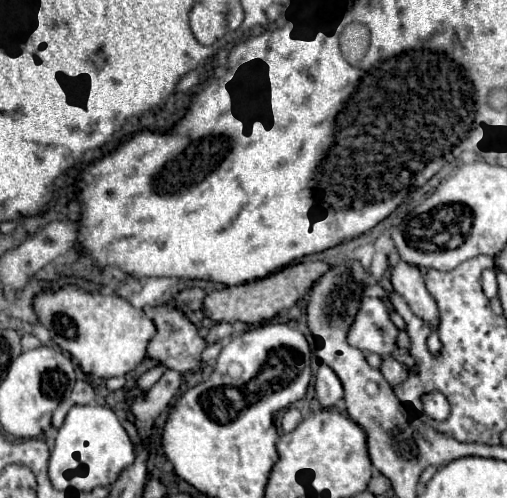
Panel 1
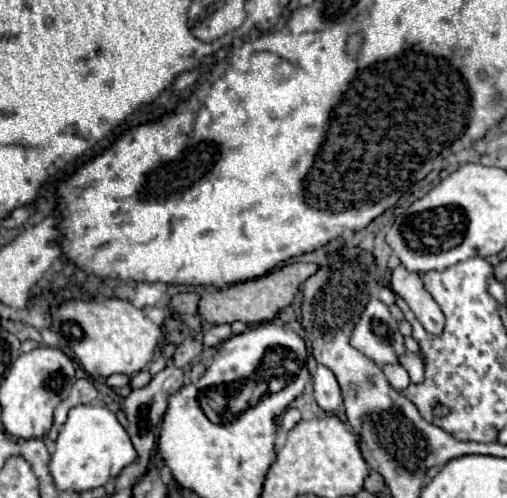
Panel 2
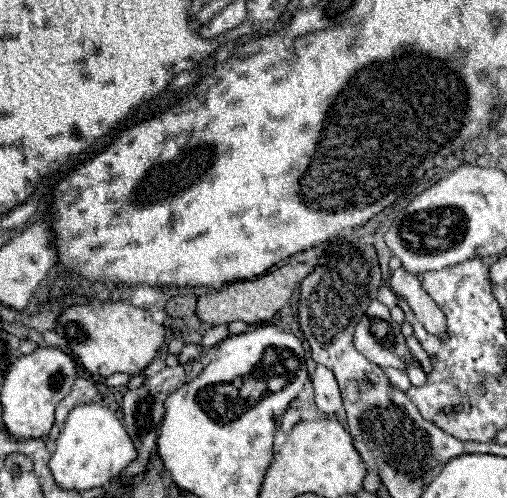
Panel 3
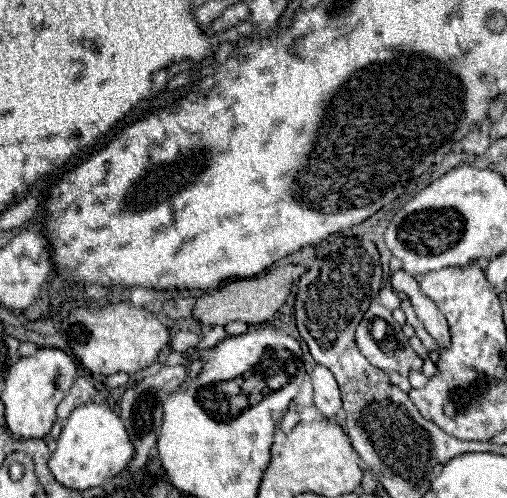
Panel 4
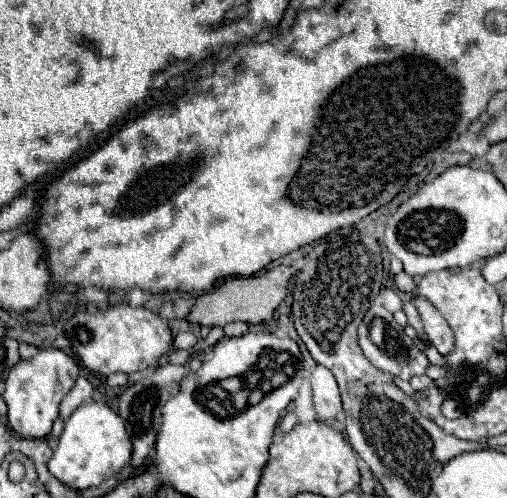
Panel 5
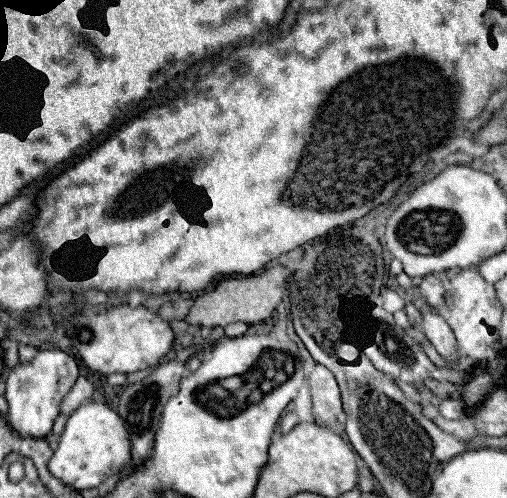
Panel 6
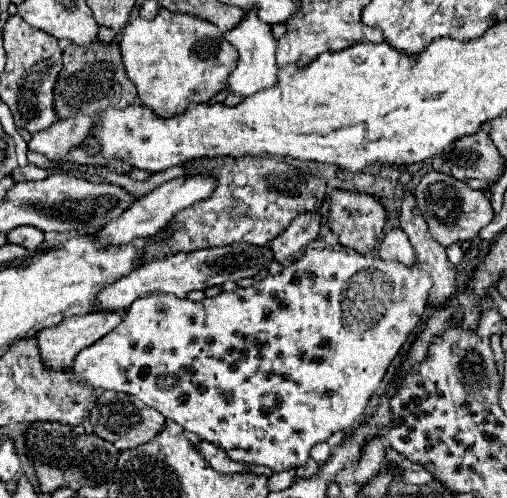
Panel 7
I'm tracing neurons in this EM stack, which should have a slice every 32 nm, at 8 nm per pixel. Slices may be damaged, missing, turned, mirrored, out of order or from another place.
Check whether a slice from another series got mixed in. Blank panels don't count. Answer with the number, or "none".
7

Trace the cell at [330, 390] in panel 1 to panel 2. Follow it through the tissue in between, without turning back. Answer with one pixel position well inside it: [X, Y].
[327, 390]

